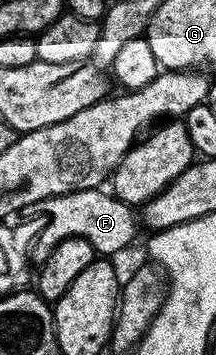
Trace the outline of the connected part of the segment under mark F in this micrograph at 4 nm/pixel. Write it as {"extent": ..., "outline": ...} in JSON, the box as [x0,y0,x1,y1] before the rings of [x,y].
{"extent":[34,188,137,262],"outline":[[[94,188],[50,197],[41,201],[38,208],[48,215],[48,221],[40,228],[40,237],[34,240],[34,256],[40,262],[50,258],[58,242],[66,242],[66,238],[71,236],[86,238],[86,242],[90,242],[90,246],[94,246],[97,254],[104,258],[115,257],[115,252],[130,247],[136,240],[137,209],[122,202],[108,190]]]}

